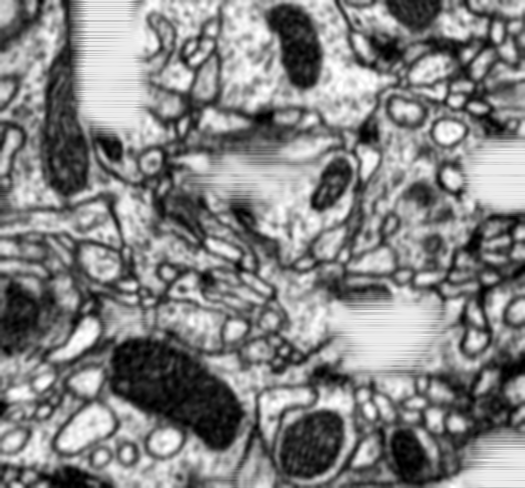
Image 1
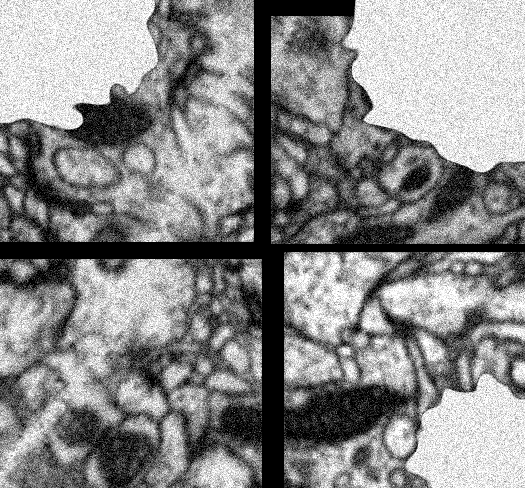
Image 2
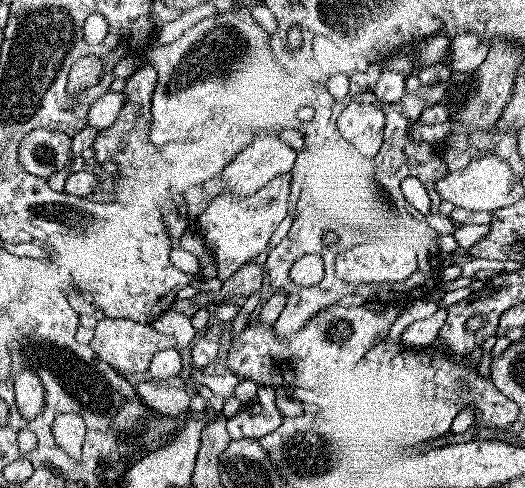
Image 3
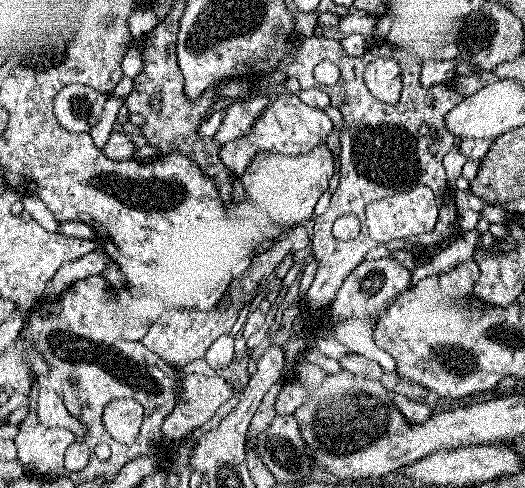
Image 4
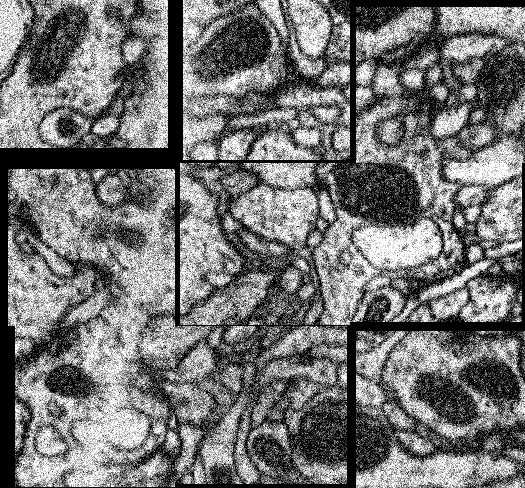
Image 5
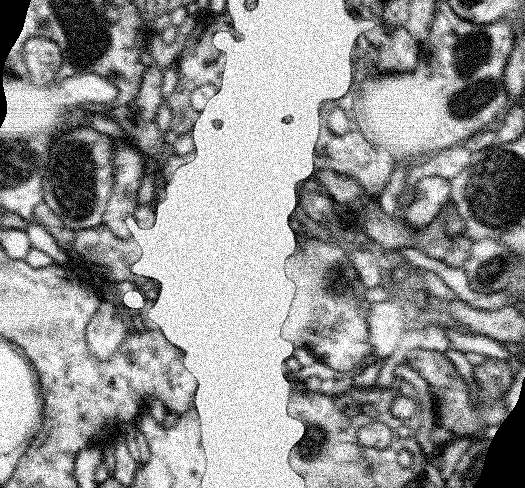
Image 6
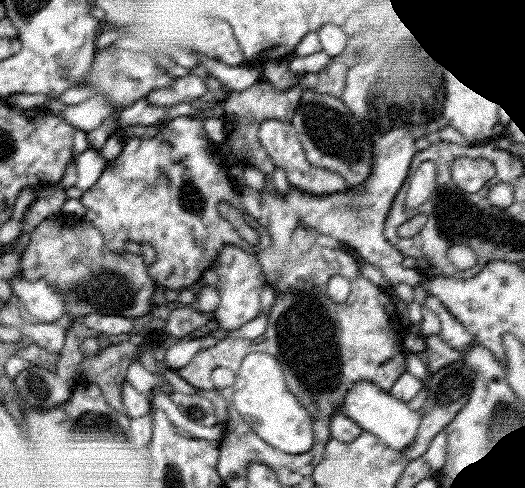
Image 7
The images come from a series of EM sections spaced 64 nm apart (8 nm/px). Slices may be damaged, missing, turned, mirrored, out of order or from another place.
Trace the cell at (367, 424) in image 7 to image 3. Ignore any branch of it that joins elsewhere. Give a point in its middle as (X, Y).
(487, 186)

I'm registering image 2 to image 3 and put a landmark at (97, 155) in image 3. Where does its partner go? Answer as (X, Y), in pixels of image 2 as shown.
(376, 162)

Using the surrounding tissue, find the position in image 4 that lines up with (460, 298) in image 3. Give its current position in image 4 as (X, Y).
(483, 249)

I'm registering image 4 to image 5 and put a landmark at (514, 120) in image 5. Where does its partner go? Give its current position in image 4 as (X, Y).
(494, 70)

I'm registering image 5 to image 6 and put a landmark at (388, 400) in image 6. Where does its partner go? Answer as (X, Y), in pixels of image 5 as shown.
(131, 413)

